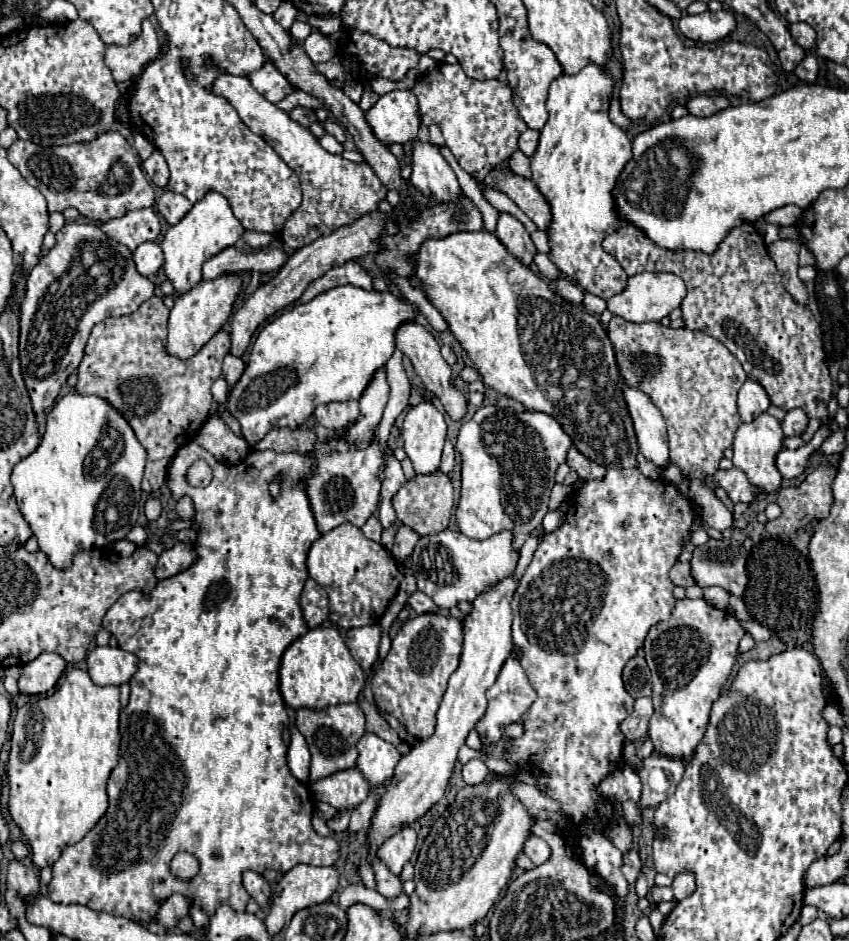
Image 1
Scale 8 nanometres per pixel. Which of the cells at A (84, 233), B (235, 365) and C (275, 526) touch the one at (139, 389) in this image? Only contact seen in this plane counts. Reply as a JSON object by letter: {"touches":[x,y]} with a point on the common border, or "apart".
{"A":{"touches":[105,318]},"B":{"touches":[222,363]},"C":{"touches":[172,459]}}

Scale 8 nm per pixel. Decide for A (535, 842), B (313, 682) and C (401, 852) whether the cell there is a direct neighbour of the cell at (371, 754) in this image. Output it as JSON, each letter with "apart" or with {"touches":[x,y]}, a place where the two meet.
{"A":"apart","B":"apart","C":"apart"}

